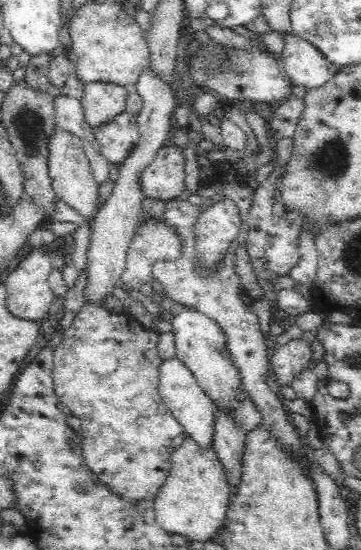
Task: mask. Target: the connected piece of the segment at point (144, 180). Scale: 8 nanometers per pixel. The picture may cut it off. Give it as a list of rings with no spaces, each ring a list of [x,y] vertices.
[[[165,145],[160,148],[153,160],[138,173],[137,187],[141,189],[143,196],[157,198],[162,202],[184,194],[184,160],[179,147]]]

